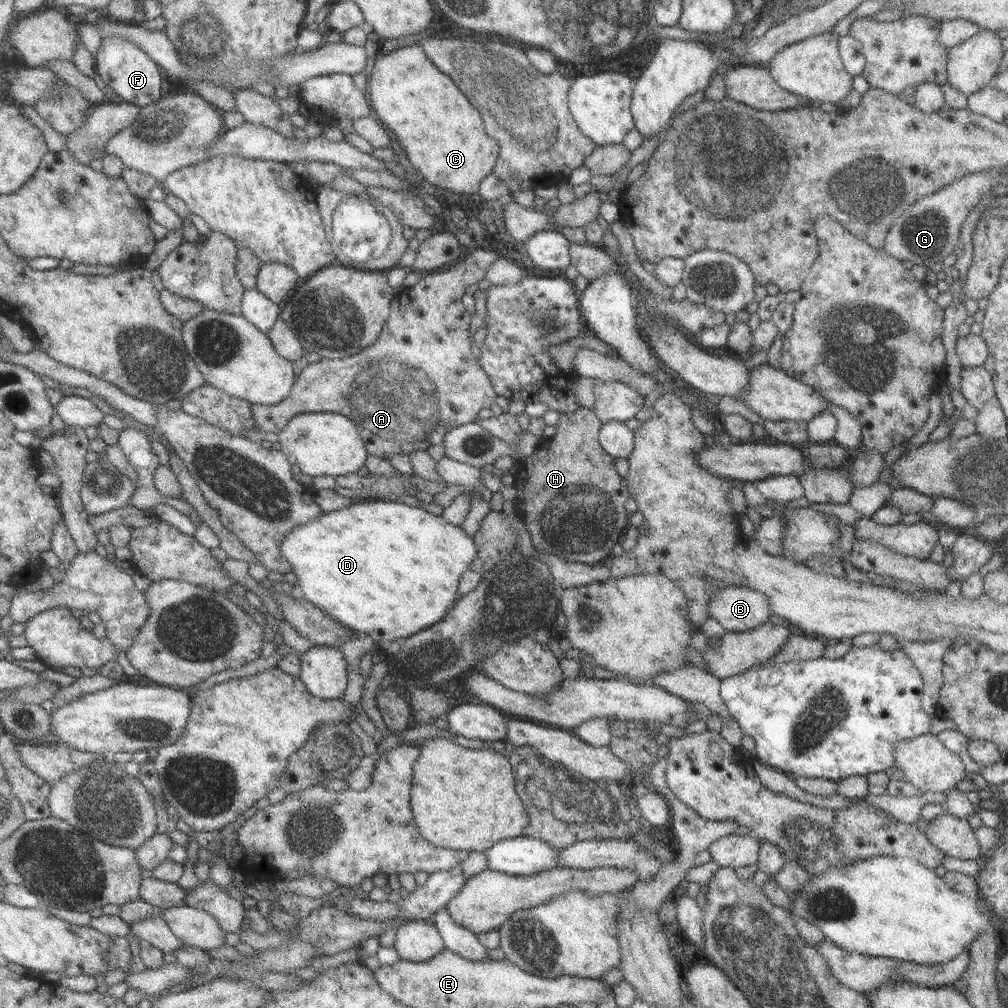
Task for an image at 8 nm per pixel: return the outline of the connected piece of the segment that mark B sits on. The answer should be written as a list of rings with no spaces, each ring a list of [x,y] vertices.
[[[724,586],[706,602],[707,615],[731,632],[753,630],[769,621],[769,605],[764,594],[745,586]]]

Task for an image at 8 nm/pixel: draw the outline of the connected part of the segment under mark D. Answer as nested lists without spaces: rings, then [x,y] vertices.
[[[388,499],[350,503],[349,506],[338,510],[323,512],[310,521],[289,530],[281,539],[278,549],[280,555],[290,564],[290,572],[296,576],[295,583],[299,588],[298,595],[303,600],[309,601],[318,610],[325,612],[333,621],[340,623],[347,629],[354,630],[357,634],[369,636],[376,644],[380,645],[388,644],[391,641],[402,641],[430,627],[435,622],[439,622],[447,614],[447,610],[454,605],[451,602],[455,597],[457,598],[455,588],[457,588],[459,577],[468,569],[469,562],[476,553],[472,537],[465,534],[460,526],[453,525],[445,521],[441,515],[433,515],[419,506],[413,507]]]

